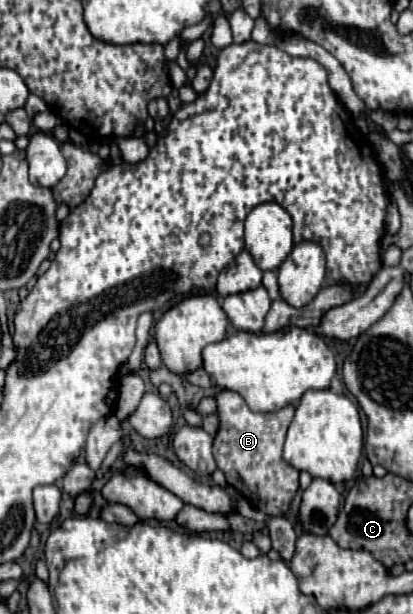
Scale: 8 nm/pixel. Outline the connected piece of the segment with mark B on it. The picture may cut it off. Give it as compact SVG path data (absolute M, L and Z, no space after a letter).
M222 390L216 396L220 428L214 438L214 460L224 472L226 482L244 496L252 508L284 516L298 492L298 470L282 458L286 430L294 418L294 406L288 404L276 412L252 412L238 392Z

